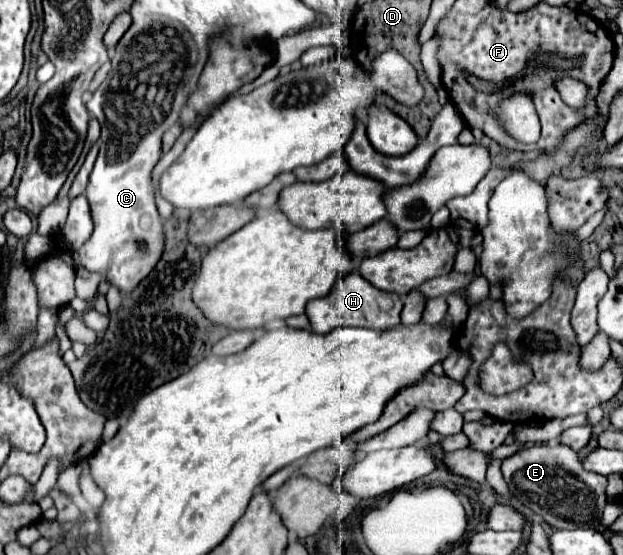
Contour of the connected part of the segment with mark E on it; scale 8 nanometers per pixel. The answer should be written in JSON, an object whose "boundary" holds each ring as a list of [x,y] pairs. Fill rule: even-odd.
{"boundary":[[[566,445],[524,447],[502,461],[502,475],[514,497],[534,515],[556,529],[602,529],[600,519],[606,503],[606,477],[586,471],[576,451]]]}

